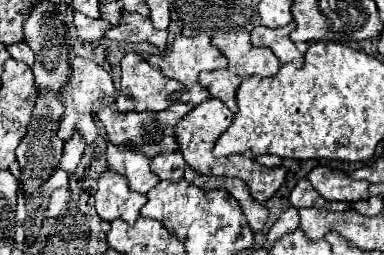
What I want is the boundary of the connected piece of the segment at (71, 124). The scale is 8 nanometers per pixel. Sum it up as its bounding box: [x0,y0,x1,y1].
[59,57,115,145]

